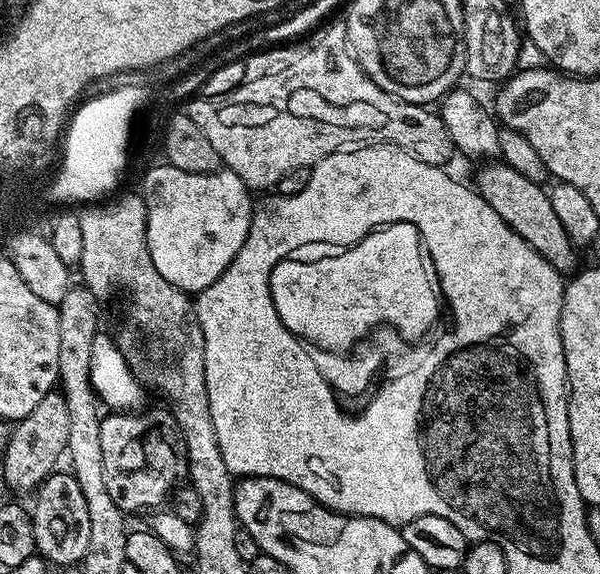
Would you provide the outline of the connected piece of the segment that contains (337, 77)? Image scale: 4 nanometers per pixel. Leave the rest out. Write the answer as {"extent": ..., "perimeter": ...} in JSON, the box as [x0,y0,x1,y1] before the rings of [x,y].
{"extent":[184,23,456,190],"perimeter":[[[345,23],[326,24],[319,32],[311,31],[297,42],[258,51],[245,61],[244,66],[246,77],[231,92],[222,92],[219,96],[199,95],[185,105],[184,112],[200,126],[200,134],[212,142],[223,165],[236,173],[251,190],[273,189],[284,174],[301,168],[311,169],[324,157],[347,146],[394,144],[420,158],[420,162],[439,166],[449,165],[449,160],[456,156],[448,126],[444,126],[437,111],[425,104],[404,102],[368,78],[350,48]]]}

